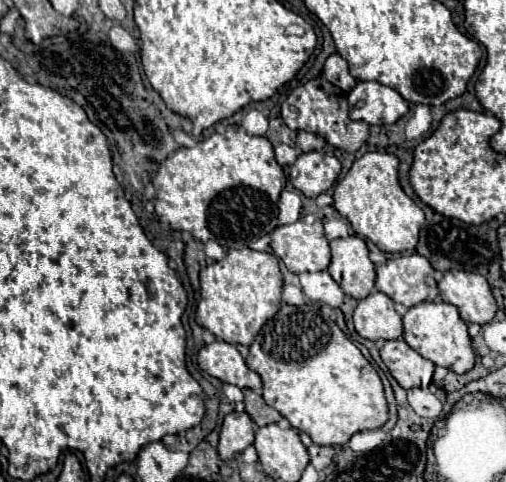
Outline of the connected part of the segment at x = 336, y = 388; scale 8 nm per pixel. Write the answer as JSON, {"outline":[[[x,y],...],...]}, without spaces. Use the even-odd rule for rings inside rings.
{"outline":[[[317,302],[303,306],[283,304],[275,318],[261,328],[249,346],[245,360],[247,366],[263,380],[265,402],[281,412],[281,416],[285,416],[295,430],[305,432],[317,446],[343,446],[353,434],[381,428],[387,422],[387,402],[379,374],[367,362],[361,350],[339,330],[339,326],[331,318],[323,316],[321,304]]]}

